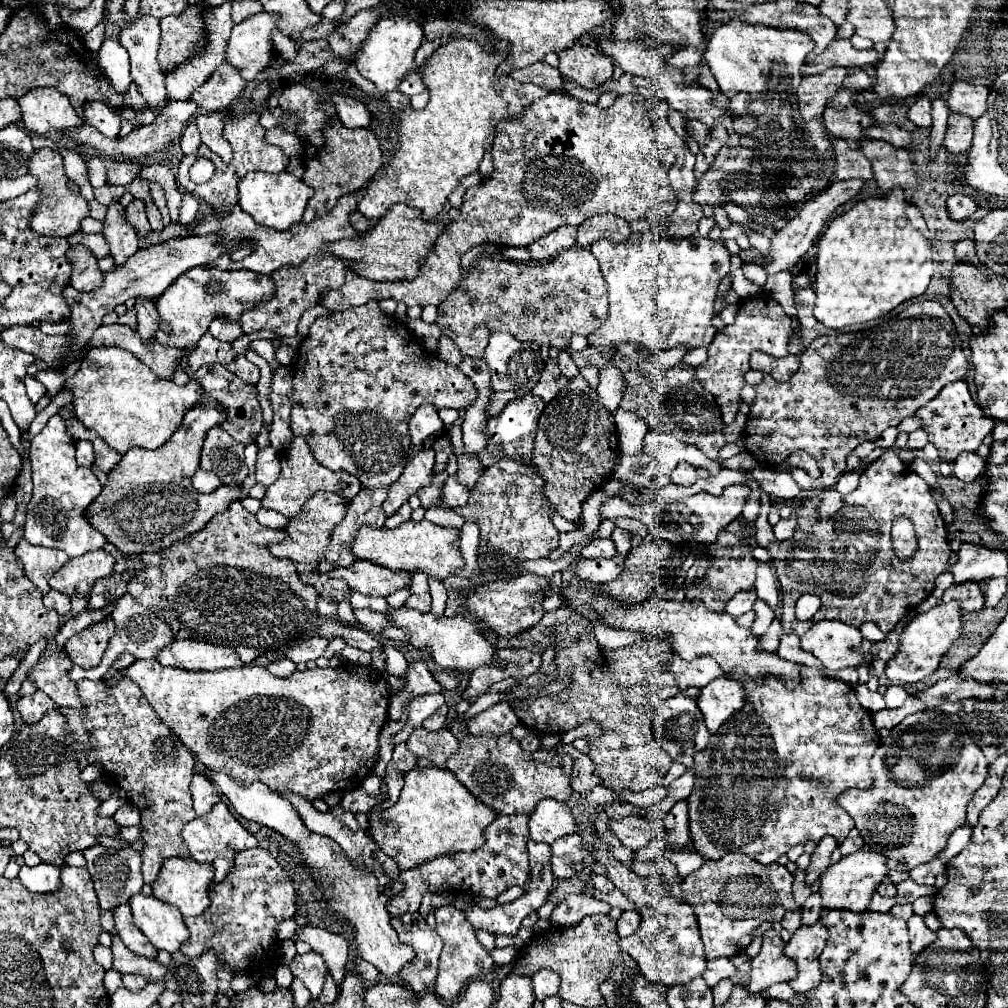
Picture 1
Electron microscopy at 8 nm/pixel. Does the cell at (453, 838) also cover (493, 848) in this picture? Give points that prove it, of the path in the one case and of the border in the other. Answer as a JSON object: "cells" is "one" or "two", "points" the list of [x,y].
{"cells":"two","points":[[409,870],[425,865],[427,862],[439,858],[439,856],[469,853],[478,850],[481,848],[482,843],[484,843],[485,828],[498,815]]}

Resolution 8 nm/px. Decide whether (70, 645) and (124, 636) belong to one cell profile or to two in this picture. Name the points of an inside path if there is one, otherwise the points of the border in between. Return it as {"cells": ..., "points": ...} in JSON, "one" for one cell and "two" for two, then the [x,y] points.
{"cells":"two","points":[[74,665],[80,666],[85,670],[99,665],[109,640],[115,631],[114,620],[111,618],[111,615]]}

